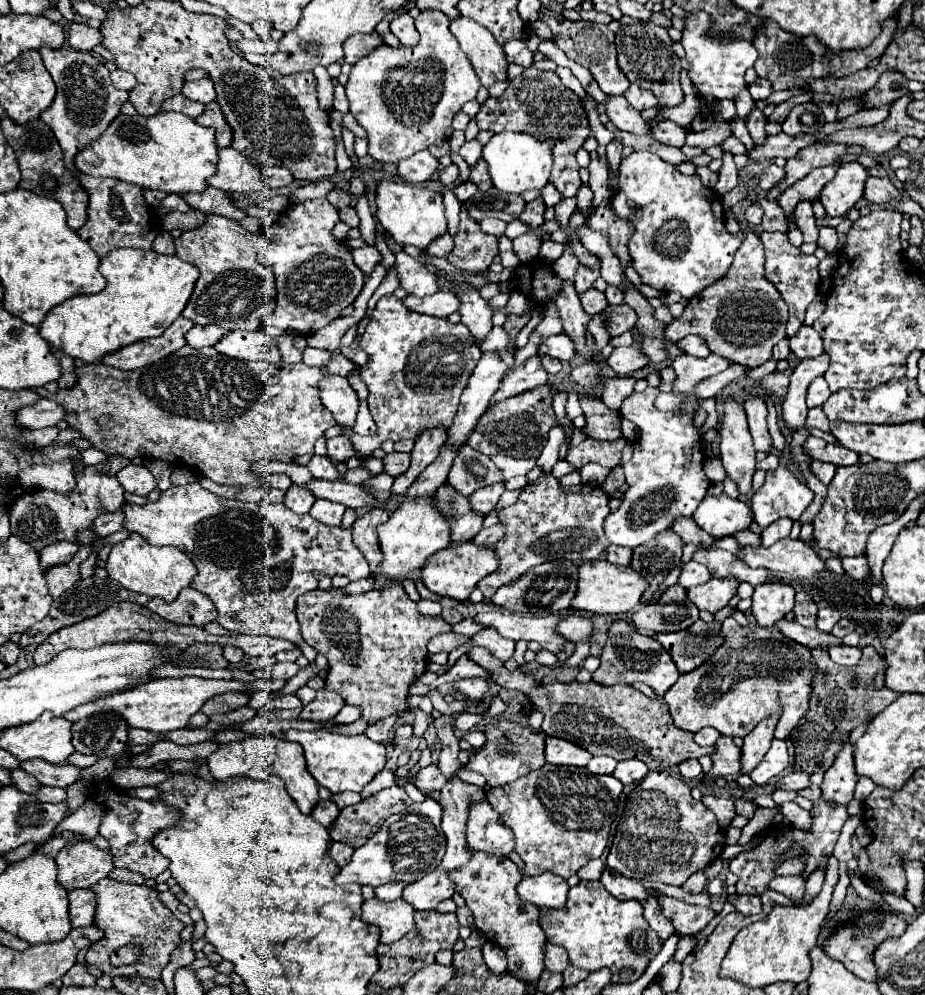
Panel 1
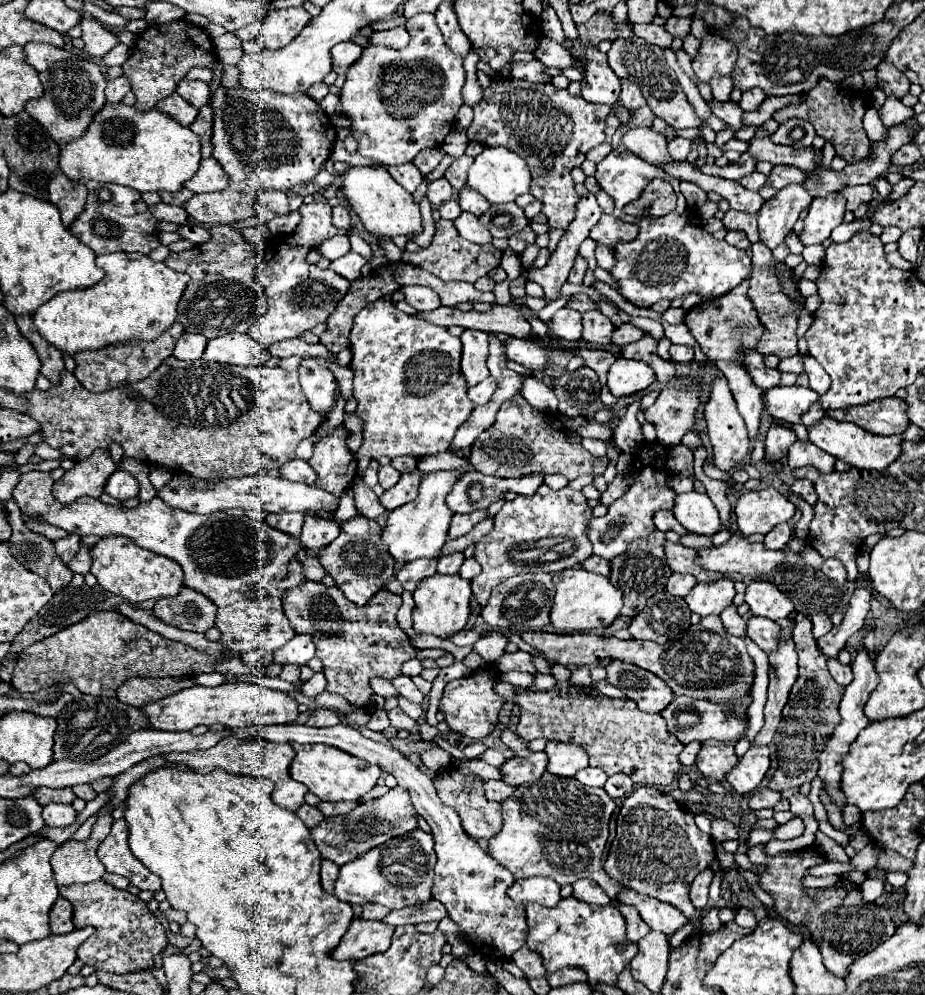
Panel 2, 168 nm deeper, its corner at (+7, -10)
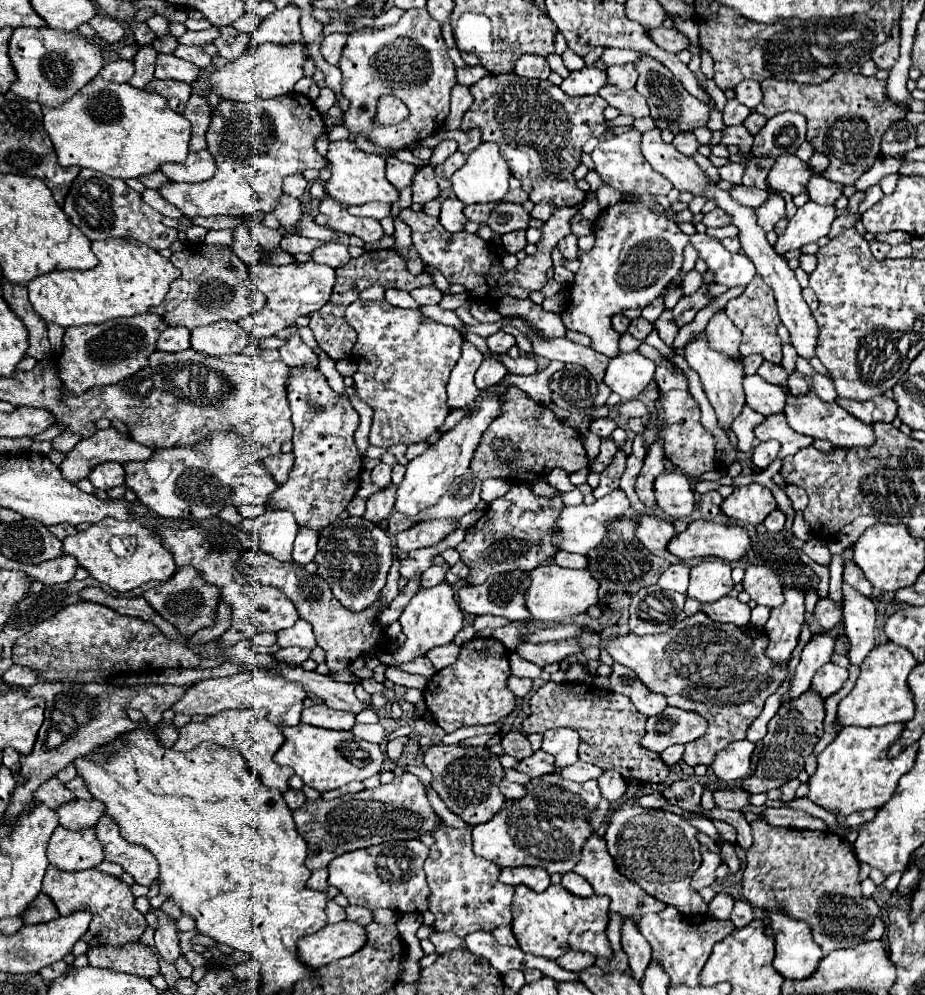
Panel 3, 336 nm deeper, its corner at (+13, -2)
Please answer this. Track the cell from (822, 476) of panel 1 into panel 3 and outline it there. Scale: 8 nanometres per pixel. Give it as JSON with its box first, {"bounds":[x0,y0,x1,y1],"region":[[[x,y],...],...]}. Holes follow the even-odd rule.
{"bounds":[785,486,807,512],"region":[[[787,486],[787,488],[785,488],[785,494],[787,494],[787,498],[791,500],[791,506],[793,506],[795,512],[801,512],[801,510],[807,506],[807,496],[805,496],[805,490],[803,490],[803,488]]]}

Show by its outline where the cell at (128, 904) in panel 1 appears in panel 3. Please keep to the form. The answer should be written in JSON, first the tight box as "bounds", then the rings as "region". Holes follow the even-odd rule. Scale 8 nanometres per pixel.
{"bounds":[41,864,147,946],"region":[[[49,864],[41,890],[53,900],[61,916],[77,912],[77,910],[89,910],[93,914],[89,930],[83,934],[83,940],[89,946],[99,944],[99,942],[101,944],[127,944],[127,942],[139,940],[147,928],[145,916],[133,906],[135,896],[131,894],[131,888],[117,876],[103,874],[97,868],[81,870],[81,872],[65,872]]]}

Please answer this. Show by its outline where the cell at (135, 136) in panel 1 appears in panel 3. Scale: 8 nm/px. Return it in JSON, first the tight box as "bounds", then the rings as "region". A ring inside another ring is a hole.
{"bounds":[41,76,191,178],"region":[[[95,76],[85,84],[73,98],[57,108],[41,106],[43,126],[55,146],[61,166],[81,166],[103,172],[113,178],[139,178],[159,170],[163,162],[183,162],[189,154],[187,142],[191,134],[191,124],[181,114],[173,112],[163,96],[133,88],[131,84],[115,84],[103,76]]]}

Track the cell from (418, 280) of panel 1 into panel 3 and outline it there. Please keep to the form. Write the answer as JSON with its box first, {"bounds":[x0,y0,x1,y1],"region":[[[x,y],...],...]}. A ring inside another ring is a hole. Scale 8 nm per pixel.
{"bounds":[411,286,443,306],"region":[[[423,286],[423,288],[415,288],[411,296],[417,300],[419,306],[427,306],[427,304],[439,304],[443,298],[443,292],[437,290],[435,286]]]}

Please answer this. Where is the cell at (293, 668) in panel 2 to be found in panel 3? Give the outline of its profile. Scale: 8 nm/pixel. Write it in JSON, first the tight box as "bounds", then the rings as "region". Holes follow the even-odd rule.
{"bounds":[275,646,311,664],"region":[[[293,646],[293,648],[281,648],[281,650],[277,650],[277,652],[275,652],[275,658],[277,658],[277,660],[283,660],[283,662],[301,664],[301,662],[305,662],[305,660],[309,658],[309,654],[311,654],[309,650]]]}

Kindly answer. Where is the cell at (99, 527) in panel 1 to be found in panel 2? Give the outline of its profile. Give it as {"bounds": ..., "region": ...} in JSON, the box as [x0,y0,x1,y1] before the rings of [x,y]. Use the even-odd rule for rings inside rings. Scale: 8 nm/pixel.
{"bounds":[67,542,91,574],"region":[[[81,542],[79,552],[73,556],[73,560],[71,560],[67,566],[69,566],[73,572],[87,574],[87,572],[89,572],[89,568],[91,568],[91,546]]]}

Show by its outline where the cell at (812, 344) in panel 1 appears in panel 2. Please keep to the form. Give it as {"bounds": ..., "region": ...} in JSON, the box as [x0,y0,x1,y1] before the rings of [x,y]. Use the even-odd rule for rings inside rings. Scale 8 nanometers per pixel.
{"bounds":[801,354,831,394],"region":[[[801,354],[803,356],[803,368],[805,368],[805,374],[809,376],[809,386],[817,392],[817,394],[823,394],[827,392],[831,380],[829,380],[829,374],[819,366],[819,362],[809,356],[809,354]]]}

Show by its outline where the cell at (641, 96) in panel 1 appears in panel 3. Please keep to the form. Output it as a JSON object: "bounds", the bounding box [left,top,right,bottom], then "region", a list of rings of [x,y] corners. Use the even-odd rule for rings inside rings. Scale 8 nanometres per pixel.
{"bounds":[607,64,637,88],"region":[[[623,64],[623,66],[609,66],[607,70],[607,82],[617,88],[635,88],[637,82],[637,70],[635,64]]]}

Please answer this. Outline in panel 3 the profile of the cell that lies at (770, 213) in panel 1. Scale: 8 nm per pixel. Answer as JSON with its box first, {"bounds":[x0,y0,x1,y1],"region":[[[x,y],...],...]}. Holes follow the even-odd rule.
{"bounds":[701,208,729,228],"region":[[[719,208],[711,210],[709,214],[705,214],[701,222],[703,222],[705,226],[713,226],[713,228],[719,228],[719,226],[727,226],[727,224],[729,224],[729,220],[725,220],[725,212],[721,212]]]}

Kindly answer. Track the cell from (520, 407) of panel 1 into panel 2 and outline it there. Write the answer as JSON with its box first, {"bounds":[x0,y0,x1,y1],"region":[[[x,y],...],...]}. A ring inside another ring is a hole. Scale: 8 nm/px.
{"bounds":[471,394,609,481],"region":[[[521,394],[507,400],[497,412],[497,420],[491,428],[481,432],[481,436],[471,446],[471,464],[477,472],[499,476],[499,478],[521,478],[533,472],[541,474],[563,474],[572,481],[583,474],[603,474],[609,466],[609,458],[591,456],[581,444],[571,446],[565,432],[557,426],[555,416],[535,410]]]}

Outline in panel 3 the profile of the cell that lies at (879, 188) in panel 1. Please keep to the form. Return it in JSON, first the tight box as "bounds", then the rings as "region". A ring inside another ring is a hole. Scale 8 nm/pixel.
{"bounds":[807,174,843,204],"region":[[[813,174],[807,182],[807,196],[817,204],[835,204],[835,200],[843,194],[841,184],[833,184],[831,180],[825,180],[821,174]]]}

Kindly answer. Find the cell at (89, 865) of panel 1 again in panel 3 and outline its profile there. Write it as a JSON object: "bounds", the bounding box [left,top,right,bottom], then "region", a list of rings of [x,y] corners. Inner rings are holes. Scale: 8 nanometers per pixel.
{"bounds":[47,826,105,872],"region":[[[57,826],[49,840],[47,858],[53,866],[73,872],[99,866],[105,860],[105,852],[93,828],[73,832]]]}

